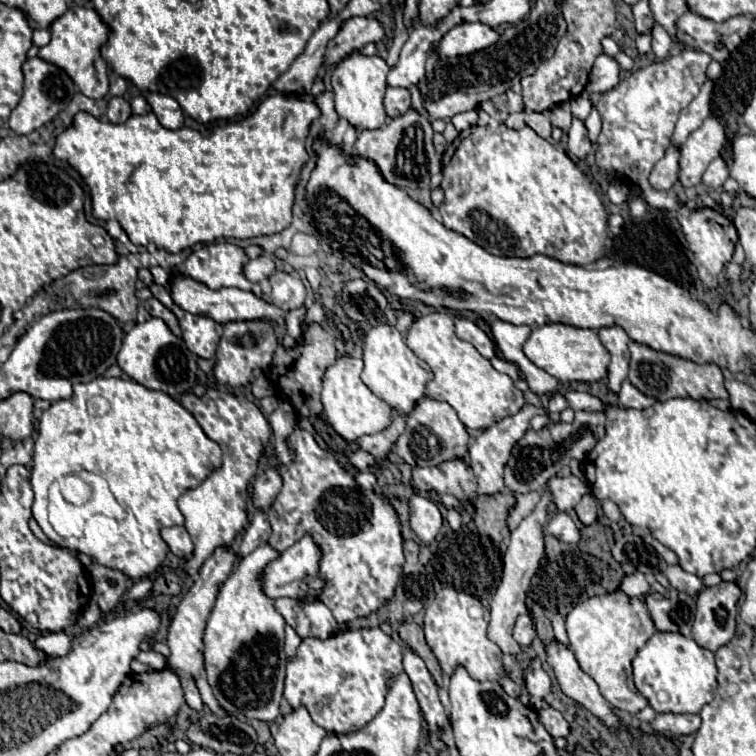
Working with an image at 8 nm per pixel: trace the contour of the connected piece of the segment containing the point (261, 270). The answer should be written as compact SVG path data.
M259 256L245 266L245 276L251 282L261 282L275 272L275 262L271 256Z

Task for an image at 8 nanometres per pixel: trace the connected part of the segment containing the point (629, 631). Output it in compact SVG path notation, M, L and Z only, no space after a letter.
M623 590L587 598L567 614L569 648L573 650L581 670L597 682L601 696L611 706L629 714L639 714L645 708L645 698L633 684L631 662L651 634L655 634L655 624L651 622L645 602L627 596Z

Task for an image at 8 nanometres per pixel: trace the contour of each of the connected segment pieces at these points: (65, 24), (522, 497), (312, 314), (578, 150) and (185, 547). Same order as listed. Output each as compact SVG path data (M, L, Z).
M73 4L63 16L59 16L51 24L49 32L51 32L51 42L39 48L39 58L65 70L85 96L103 98L109 92L109 78L107 78L107 64L101 58L99 48L107 42L109 28L99 18L99 14L93 8Z
M539 492L515 494L515 504L509 508L509 514L507 514L507 528L513 532L519 526L519 522L535 510L539 500L541 500Z
M318 302L307 309L305 324L321 323L324 320L324 311Z
M573 118L573 124L571 124L571 130L569 130L567 136L569 136L567 148L569 148L579 160L585 160L587 154L591 152L591 148L593 148L593 144L591 144L589 138L587 138L587 128L585 128L585 124L583 124L581 120Z
M171 526L171 528L163 528L161 530L163 540L169 544L171 552L179 558L189 558L193 554L193 542L189 532L185 530L185 526Z

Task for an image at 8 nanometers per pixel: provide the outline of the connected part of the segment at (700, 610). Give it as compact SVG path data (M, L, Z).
M721 582L703 588L697 596L697 614L693 622L693 640L711 652L735 636L737 602L741 590L737 582Z

